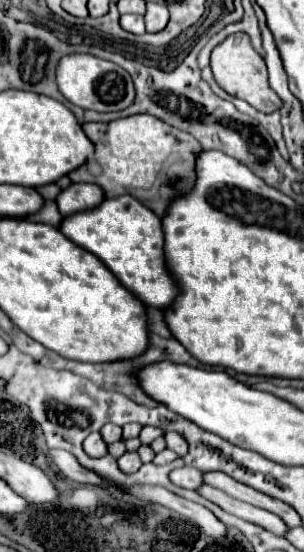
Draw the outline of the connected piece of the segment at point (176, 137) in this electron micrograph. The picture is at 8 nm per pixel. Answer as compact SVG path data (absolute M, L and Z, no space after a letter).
M131 115L111 123L83 123L83 131L95 145L99 173L79 167L69 173L73 183L95 183L103 189L107 199L131 195L159 217L165 215L175 193L187 193L191 189L191 181L195 179L195 155L201 151L201 145L189 133L153 115Z

